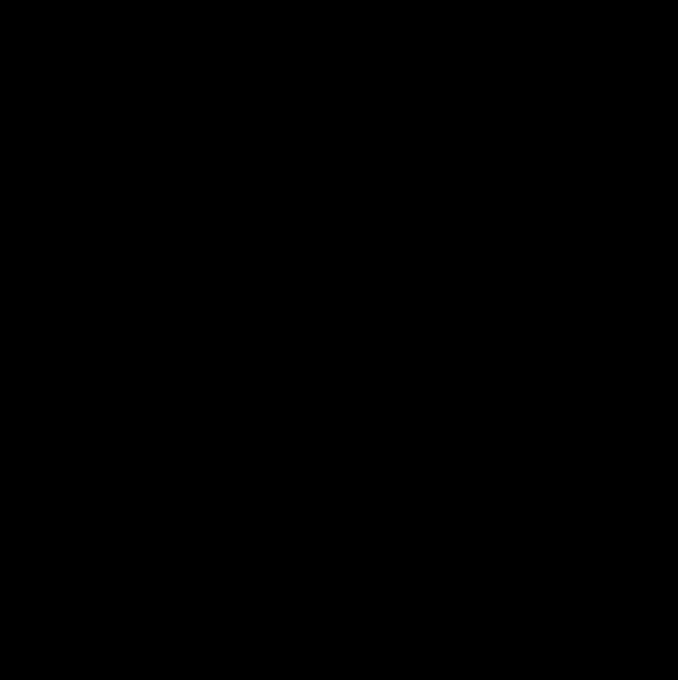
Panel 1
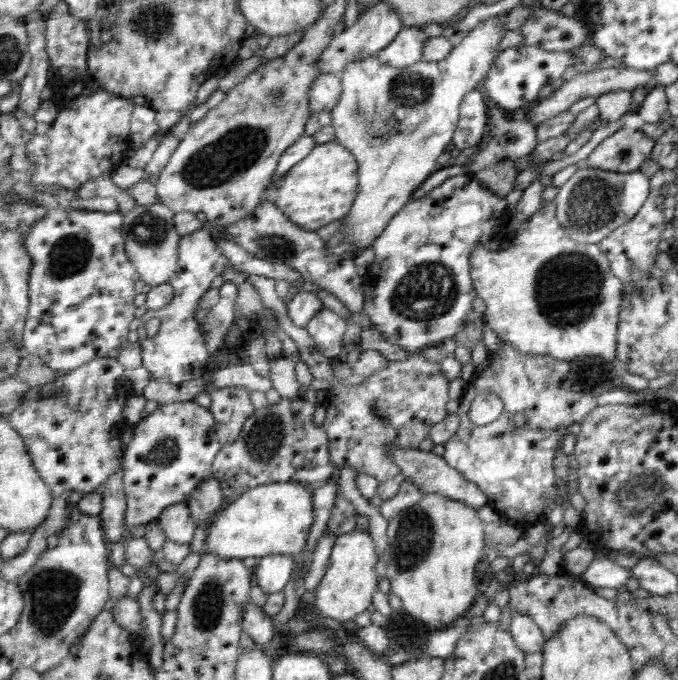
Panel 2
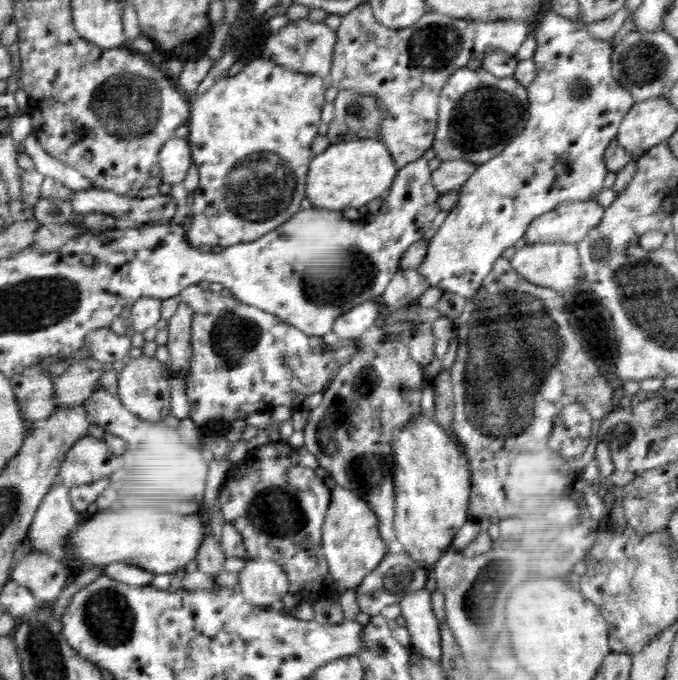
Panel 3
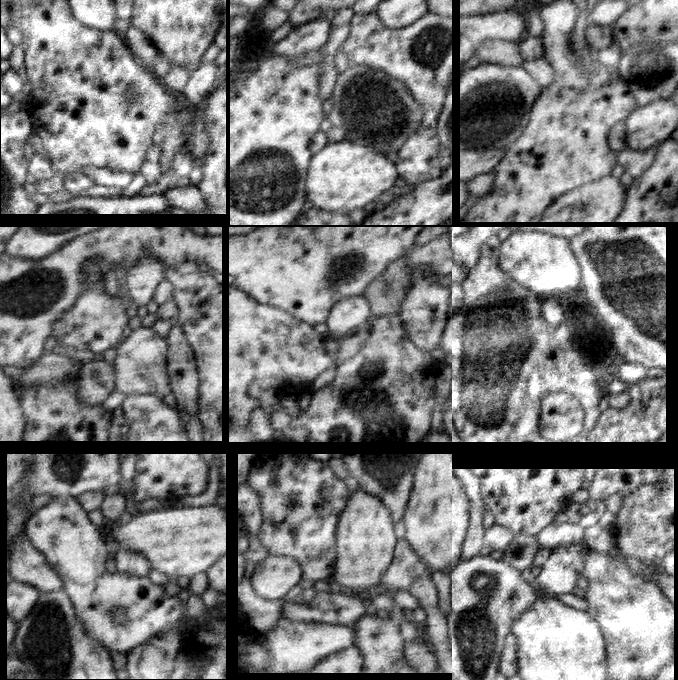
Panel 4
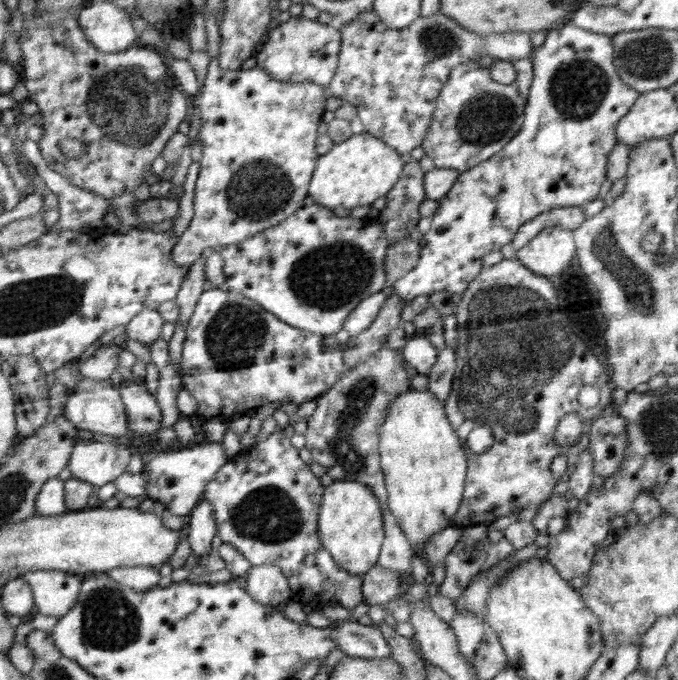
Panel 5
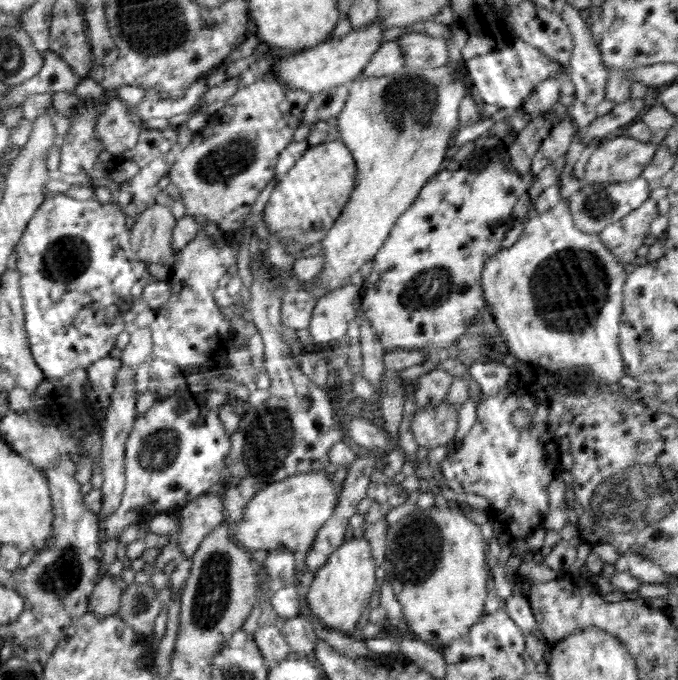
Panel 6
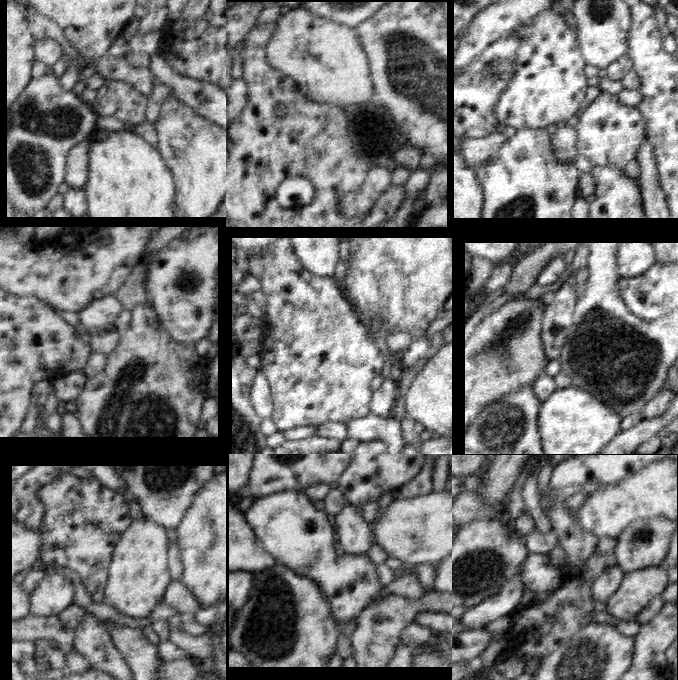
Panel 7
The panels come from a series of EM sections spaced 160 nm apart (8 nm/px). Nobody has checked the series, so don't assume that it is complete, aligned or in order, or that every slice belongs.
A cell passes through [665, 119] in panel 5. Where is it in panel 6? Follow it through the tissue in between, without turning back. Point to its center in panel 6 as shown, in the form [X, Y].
[621, 159]

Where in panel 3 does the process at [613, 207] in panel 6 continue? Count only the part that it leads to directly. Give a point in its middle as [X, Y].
[571, 223]

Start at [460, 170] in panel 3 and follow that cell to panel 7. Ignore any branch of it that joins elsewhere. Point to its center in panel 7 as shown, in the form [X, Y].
[499, 606]

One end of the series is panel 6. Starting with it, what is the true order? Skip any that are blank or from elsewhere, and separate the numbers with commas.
6, 2, 7, 4, 3, 5

